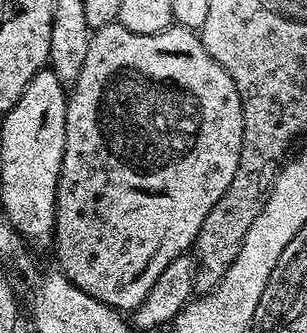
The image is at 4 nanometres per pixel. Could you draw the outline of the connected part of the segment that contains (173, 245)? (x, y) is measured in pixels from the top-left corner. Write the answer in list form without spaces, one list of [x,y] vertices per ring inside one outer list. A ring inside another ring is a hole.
[[[118,22],[108,24],[104,28],[93,31],[89,35],[84,56],[84,68],[80,68],[80,76],[69,87],[66,100],[66,135],[64,136],[64,160],[58,177],[56,188],[56,210],[54,212],[54,233],[52,235],[52,251],[58,257],[57,269],[80,292],[88,292],[105,306],[119,312],[133,312],[152,292],[152,284],[160,280],[160,272],[172,264],[172,260],[183,257],[193,247],[196,236],[200,232],[200,224],[208,217],[208,212],[216,208],[216,200],[228,192],[228,184],[232,184],[232,176],[236,176],[236,168],[240,164],[240,148],[244,140],[244,112],[240,104],[240,92],[236,92],[236,84],[212,56],[204,48],[201,37],[193,30],[182,26],[171,26],[164,32],[156,32],[152,36],[140,36],[140,32],[128,32]]]

